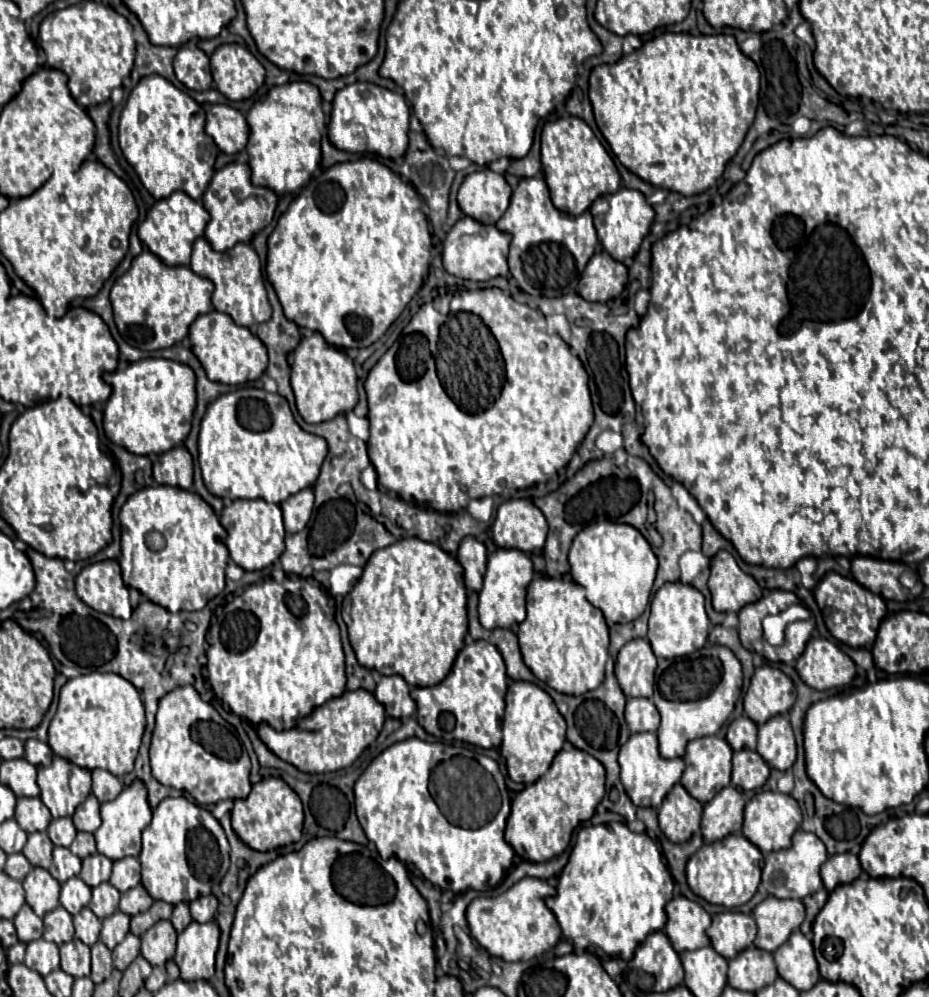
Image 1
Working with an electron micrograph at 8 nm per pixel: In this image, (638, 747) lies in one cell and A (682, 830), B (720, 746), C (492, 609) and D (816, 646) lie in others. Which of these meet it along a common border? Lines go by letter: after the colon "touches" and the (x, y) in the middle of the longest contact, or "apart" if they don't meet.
A: touches (666, 795)
B: touches (683, 770)
C: apart
D: apart

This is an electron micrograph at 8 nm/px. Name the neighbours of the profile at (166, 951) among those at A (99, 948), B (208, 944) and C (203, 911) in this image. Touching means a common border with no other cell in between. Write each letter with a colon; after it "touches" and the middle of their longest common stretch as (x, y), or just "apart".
A: apart
B: touches (176, 945)
C: apart

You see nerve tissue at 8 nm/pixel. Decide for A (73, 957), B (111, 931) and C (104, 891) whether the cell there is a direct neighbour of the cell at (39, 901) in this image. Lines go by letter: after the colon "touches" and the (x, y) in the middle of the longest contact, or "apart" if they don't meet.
A: apart
B: apart
C: apart

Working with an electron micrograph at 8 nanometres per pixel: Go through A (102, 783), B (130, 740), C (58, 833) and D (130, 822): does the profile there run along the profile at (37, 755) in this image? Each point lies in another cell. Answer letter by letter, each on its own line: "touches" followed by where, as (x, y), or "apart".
A: apart
B: touches (50, 748)
C: apart
D: apart

